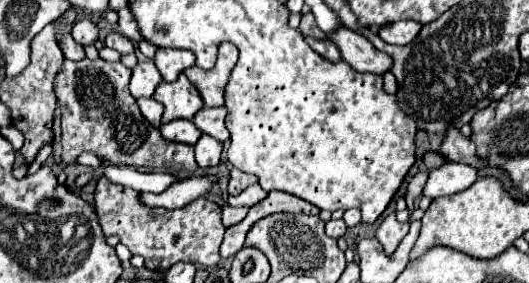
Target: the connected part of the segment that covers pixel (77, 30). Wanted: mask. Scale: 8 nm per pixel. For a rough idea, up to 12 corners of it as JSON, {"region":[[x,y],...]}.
{"region":[[89,19],[77,21],[71,31],[79,45],[93,45],[97,25]]}

